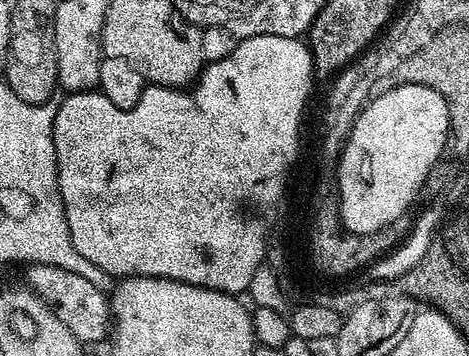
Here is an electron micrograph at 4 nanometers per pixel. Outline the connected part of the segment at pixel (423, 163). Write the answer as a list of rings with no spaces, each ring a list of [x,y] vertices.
[[[412,83],[388,87],[388,91],[387,88],[380,90],[362,108],[360,119],[352,128],[339,159],[337,191],[341,195],[341,214],[347,219],[342,225],[344,232],[359,234],[360,231],[371,231],[373,225],[397,221],[406,216],[411,202],[420,198],[426,175],[441,159],[443,146],[445,149],[449,143],[450,113],[441,93]]]

